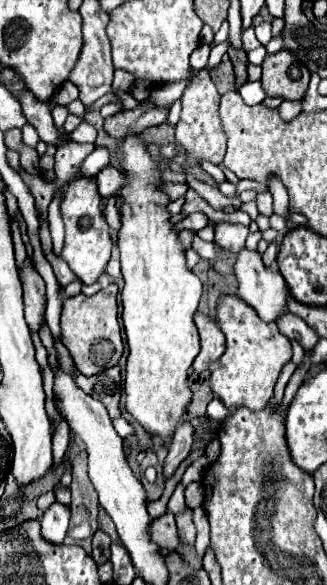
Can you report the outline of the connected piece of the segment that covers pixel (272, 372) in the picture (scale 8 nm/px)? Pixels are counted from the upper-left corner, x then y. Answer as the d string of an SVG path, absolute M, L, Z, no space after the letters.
M225 294L217 302L215 322L227 338L225 354L219 360L219 370L211 372L209 386L215 396L229 408L247 406L251 410L261 410L273 398L273 388L285 362L291 360L291 344L281 336L277 324L265 324L255 308L249 308L239 296Z

